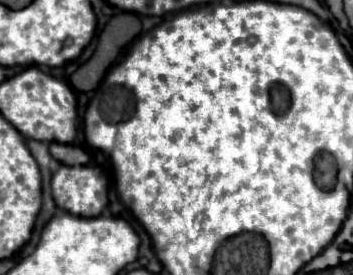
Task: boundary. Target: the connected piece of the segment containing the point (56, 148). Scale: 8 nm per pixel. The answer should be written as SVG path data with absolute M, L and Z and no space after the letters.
M49 143L51 155L63 163L63 165L89 165L91 157L87 151L75 145L61 145L61 143Z

